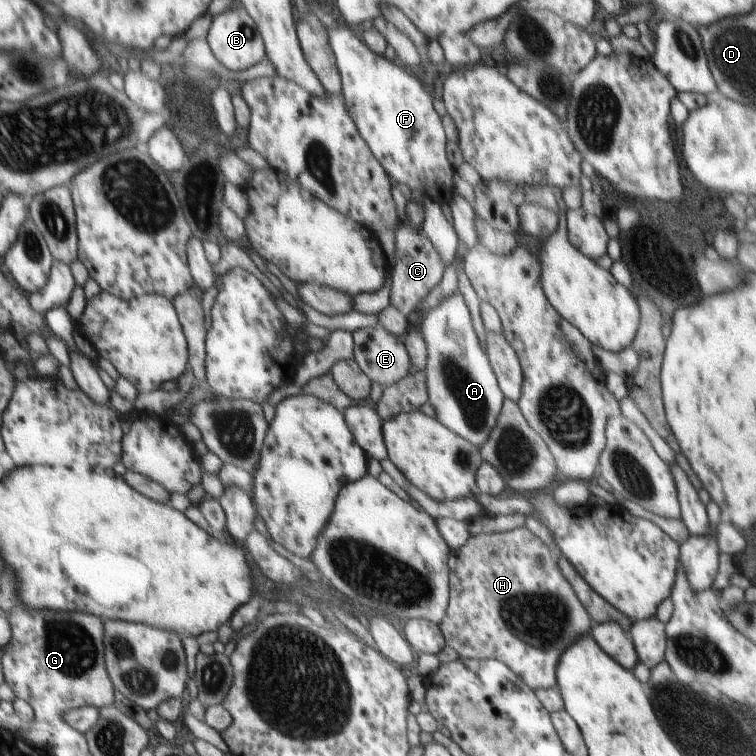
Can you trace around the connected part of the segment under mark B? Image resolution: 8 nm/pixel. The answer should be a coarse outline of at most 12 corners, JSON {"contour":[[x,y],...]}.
{"contour":[[242,6],[212,19],[207,39],[228,70],[260,62],[262,32]]}

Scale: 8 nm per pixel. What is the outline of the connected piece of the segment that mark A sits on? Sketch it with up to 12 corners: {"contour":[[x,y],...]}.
{"contour":[[457,294],[424,313],[437,419],[482,447],[502,392]]}

